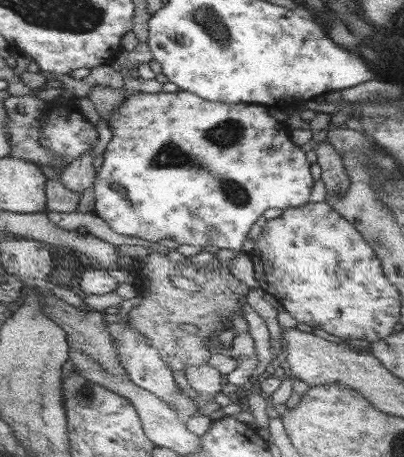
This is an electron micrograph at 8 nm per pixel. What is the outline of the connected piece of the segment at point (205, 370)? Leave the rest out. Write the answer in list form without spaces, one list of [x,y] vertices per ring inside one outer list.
[[[213,365],[189,366],[185,370],[190,386],[203,398],[203,405],[211,404],[215,401],[215,396],[223,388],[223,373]]]

